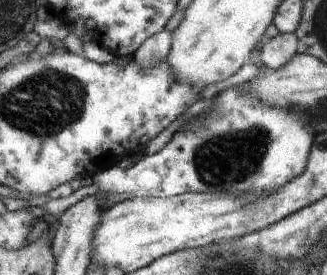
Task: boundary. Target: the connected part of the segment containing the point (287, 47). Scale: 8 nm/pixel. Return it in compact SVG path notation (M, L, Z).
M278 33L270 38L259 55L264 70L276 70L284 66L297 52L298 39L294 33Z

